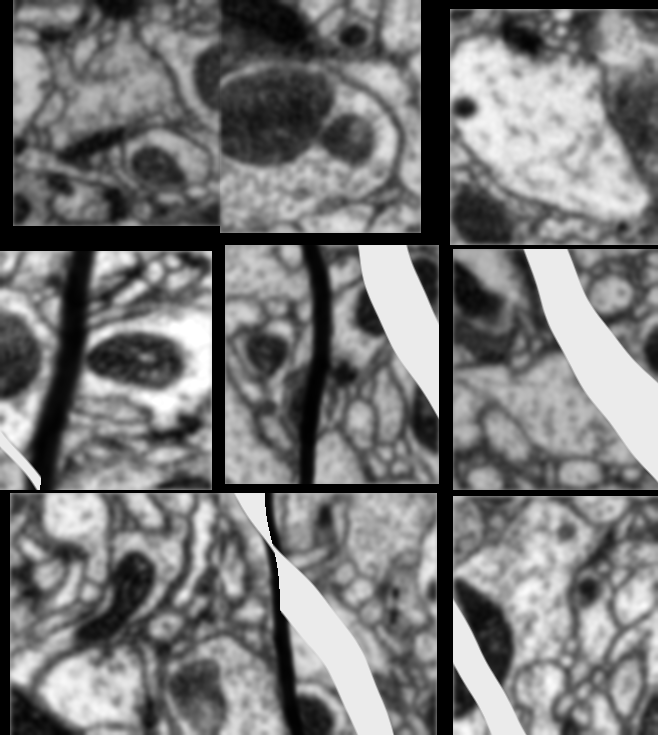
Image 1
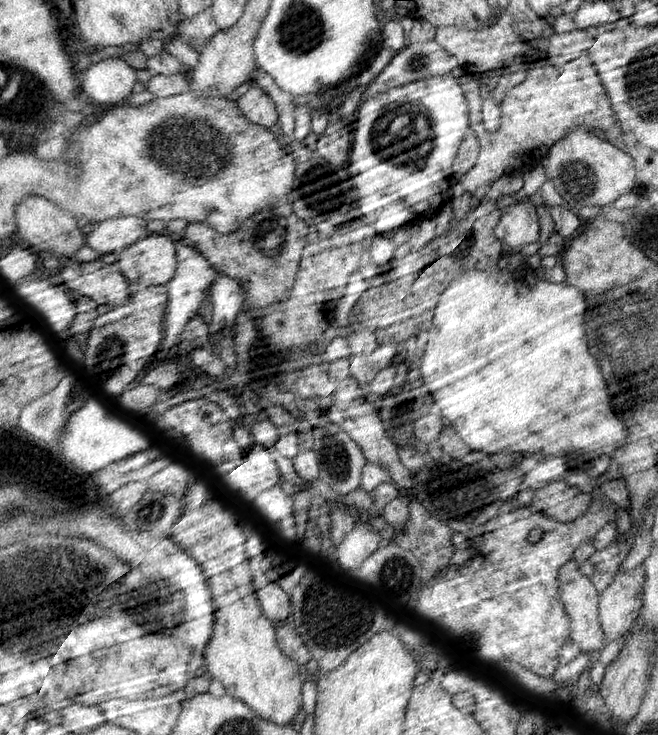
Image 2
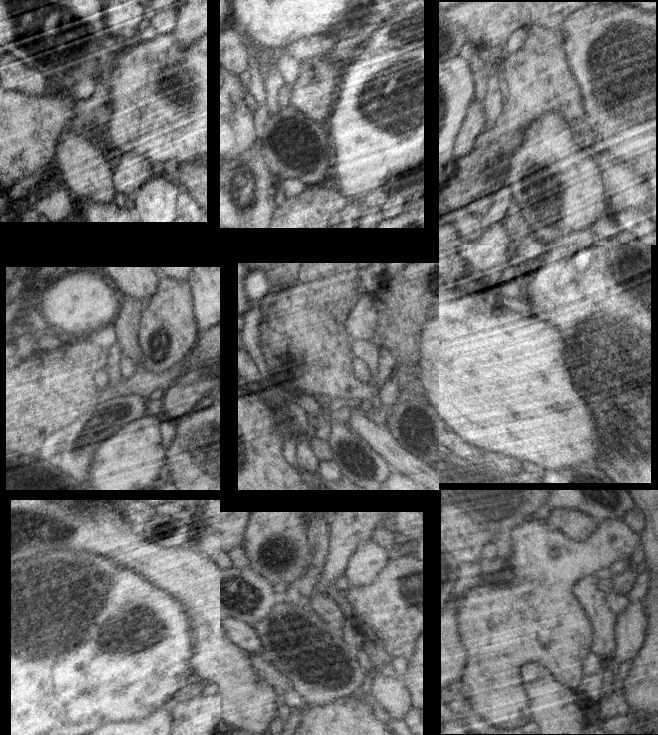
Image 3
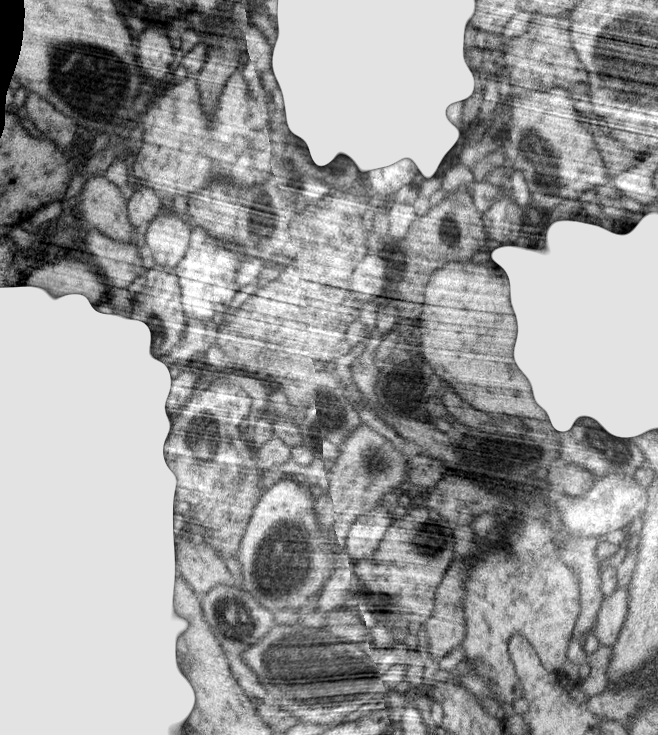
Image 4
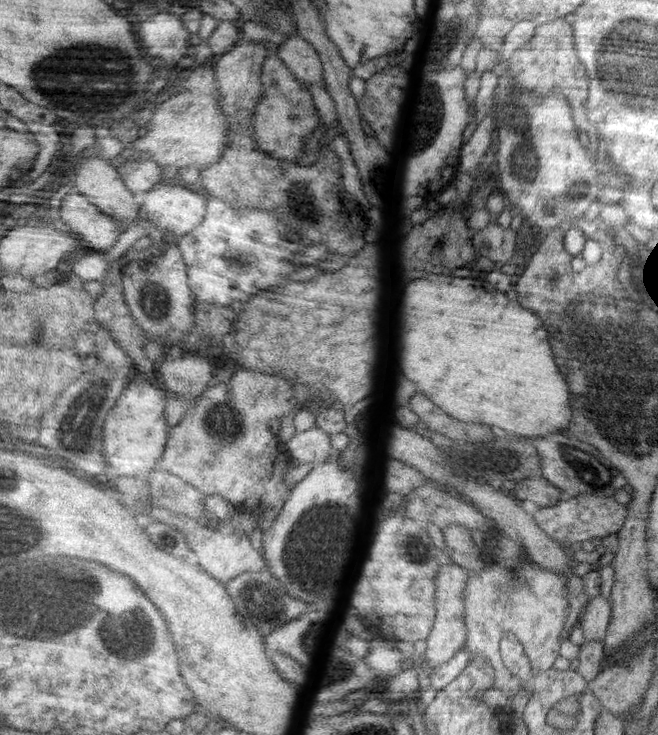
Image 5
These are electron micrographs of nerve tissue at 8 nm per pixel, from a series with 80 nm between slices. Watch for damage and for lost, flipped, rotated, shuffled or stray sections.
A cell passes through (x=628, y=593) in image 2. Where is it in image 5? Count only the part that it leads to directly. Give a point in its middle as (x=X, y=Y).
(x=595, y=619)

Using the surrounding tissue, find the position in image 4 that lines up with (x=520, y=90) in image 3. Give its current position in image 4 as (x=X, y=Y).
(x=518, y=71)

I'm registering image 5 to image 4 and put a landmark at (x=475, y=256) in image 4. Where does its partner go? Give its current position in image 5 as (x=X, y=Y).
(x=460, y=272)

